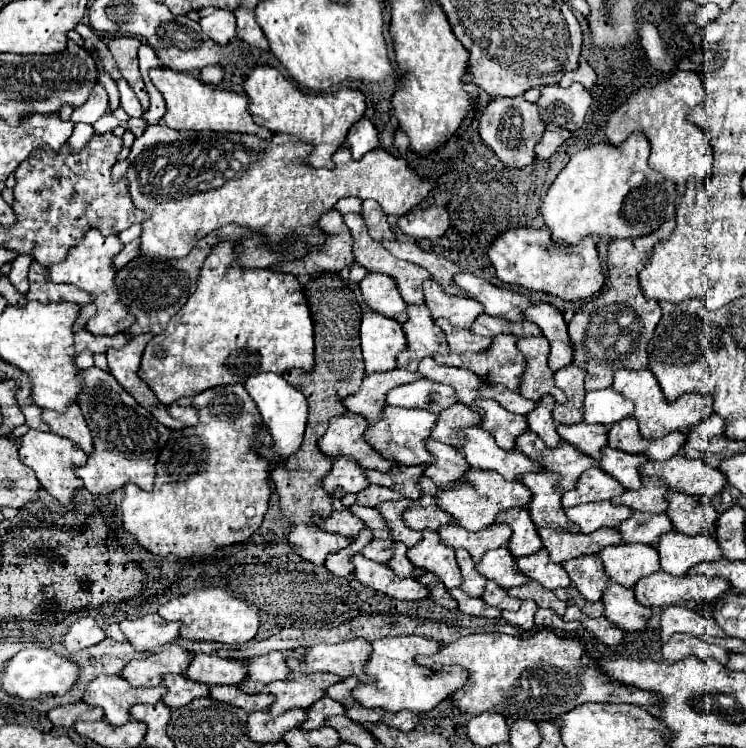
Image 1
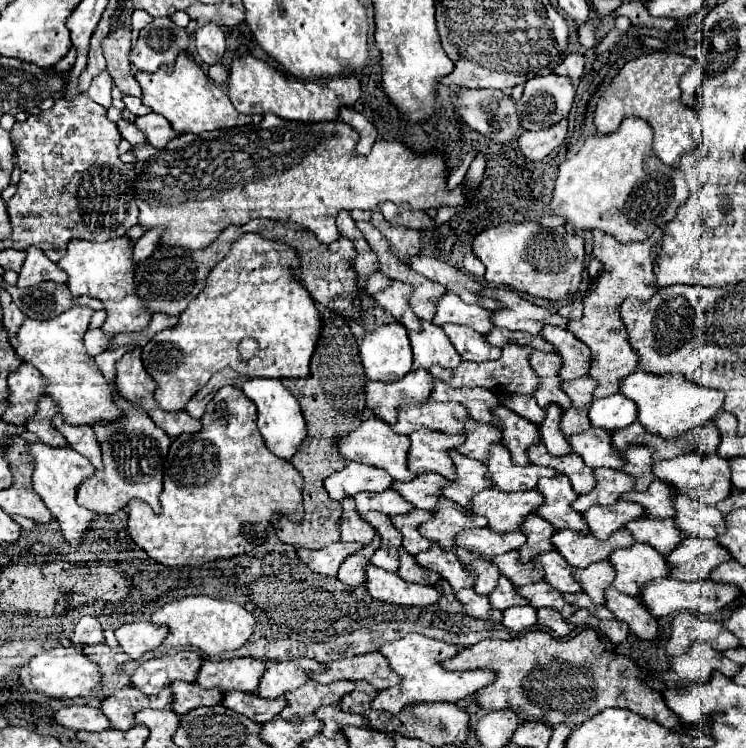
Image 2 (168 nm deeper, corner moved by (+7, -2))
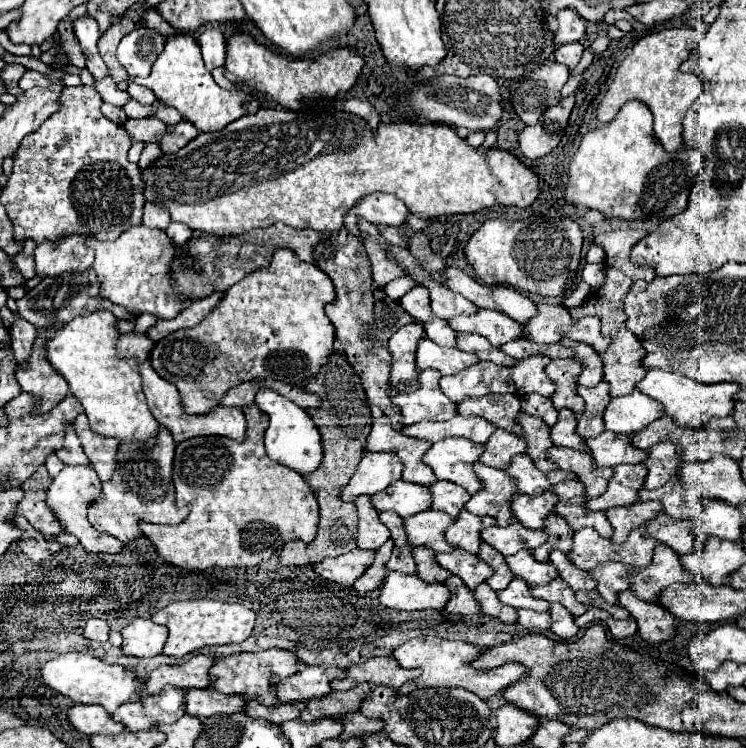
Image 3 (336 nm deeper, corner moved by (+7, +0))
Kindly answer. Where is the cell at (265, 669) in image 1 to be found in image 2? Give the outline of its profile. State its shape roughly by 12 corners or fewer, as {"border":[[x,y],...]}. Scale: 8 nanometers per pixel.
{"border":[[267,662],[257,696],[279,698],[307,682],[295,662]]}

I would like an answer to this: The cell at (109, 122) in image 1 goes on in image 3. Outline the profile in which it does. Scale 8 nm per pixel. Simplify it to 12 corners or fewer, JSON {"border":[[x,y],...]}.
{"border":[[159,108],[159,116],[165,124],[177,124],[183,118],[173,108]]}

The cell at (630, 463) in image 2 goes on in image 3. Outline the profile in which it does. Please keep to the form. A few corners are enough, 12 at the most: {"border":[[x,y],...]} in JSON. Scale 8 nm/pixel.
{"border":[[659,442],[643,464],[645,488],[661,488],[683,462],[673,442]]}

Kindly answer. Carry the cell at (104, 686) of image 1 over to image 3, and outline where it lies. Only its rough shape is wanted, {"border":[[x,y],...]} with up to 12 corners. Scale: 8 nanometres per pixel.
{"border":[[185,690],[121,704],[113,714],[131,732],[173,724],[185,714]]}

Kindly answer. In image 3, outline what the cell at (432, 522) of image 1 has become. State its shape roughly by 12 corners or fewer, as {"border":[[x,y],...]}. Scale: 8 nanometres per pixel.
{"border":[[461,510],[445,538],[451,546],[477,554],[479,532],[495,526],[491,516]]}

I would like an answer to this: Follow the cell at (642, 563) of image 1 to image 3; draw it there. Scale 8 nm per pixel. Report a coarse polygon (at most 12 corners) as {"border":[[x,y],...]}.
{"border":[[665,544],[655,546],[647,568],[633,574],[633,594],[657,602],[675,582],[691,582],[679,556]]}

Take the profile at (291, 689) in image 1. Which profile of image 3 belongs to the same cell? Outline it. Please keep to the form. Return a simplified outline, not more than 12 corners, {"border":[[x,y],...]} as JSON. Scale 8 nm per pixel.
{"border":[[369,684],[309,700],[303,722],[357,712],[373,690]]}

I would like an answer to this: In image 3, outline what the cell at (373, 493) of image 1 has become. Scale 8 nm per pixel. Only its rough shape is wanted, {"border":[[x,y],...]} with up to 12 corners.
{"border":[[405,480],[371,496],[379,512],[401,518],[431,508],[425,486]]}

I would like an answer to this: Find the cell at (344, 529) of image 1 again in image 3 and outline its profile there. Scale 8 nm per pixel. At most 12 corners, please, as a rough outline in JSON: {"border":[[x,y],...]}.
{"border":[[369,496],[355,500],[357,546],[377,550],[391,538]]}

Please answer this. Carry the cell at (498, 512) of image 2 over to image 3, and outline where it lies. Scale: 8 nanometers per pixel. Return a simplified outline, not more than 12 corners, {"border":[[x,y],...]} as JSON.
{"border":[[515,494],[511,510],[525,528],[545,528],[559,498]]}

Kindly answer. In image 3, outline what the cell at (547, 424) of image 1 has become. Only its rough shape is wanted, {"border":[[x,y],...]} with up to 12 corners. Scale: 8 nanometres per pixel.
{"border":[[561,410],[551,428],[555,446],[589,452],[585,440],[575,432],[577,416]]}

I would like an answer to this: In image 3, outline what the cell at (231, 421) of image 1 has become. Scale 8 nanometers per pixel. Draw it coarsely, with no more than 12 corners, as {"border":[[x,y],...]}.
{"border":[[247,438],[177,444],[173,484],[189,516],[141,522],[187,570],[255,566],[309,544],[319,506]]}

